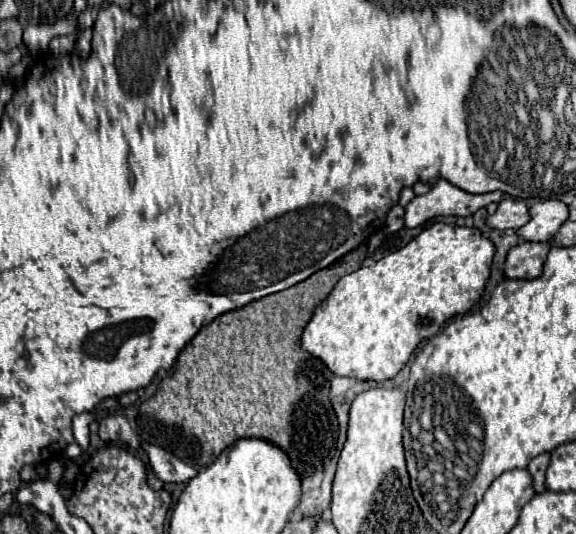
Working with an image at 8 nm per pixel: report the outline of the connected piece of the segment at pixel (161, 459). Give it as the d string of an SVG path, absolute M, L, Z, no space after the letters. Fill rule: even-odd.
M141 443L141 449L147 453L153 473L163 483L187 483L191 477L197 475L197 471L193 467L189 467L187 463L183 463L181 459L177 459L175 455L167 453L165 449L161 449L157 445Z

